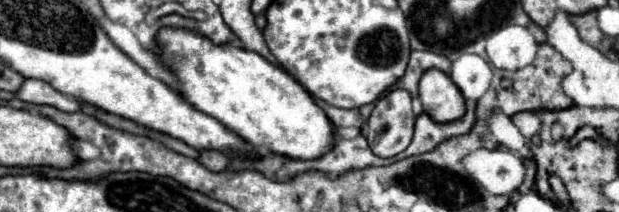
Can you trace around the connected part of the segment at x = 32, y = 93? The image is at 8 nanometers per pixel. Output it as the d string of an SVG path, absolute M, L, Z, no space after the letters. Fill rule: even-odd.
M28 78L22 84L22 88L16 92L16 96L20 100L24 100L24 102L30 102L30 104L48 104L48 106L56 106L58 110L64 110L64 112L72 112L72 110L80 110L82 108L80 100L58 92L56 88L52 88L44 80L30 80Z

